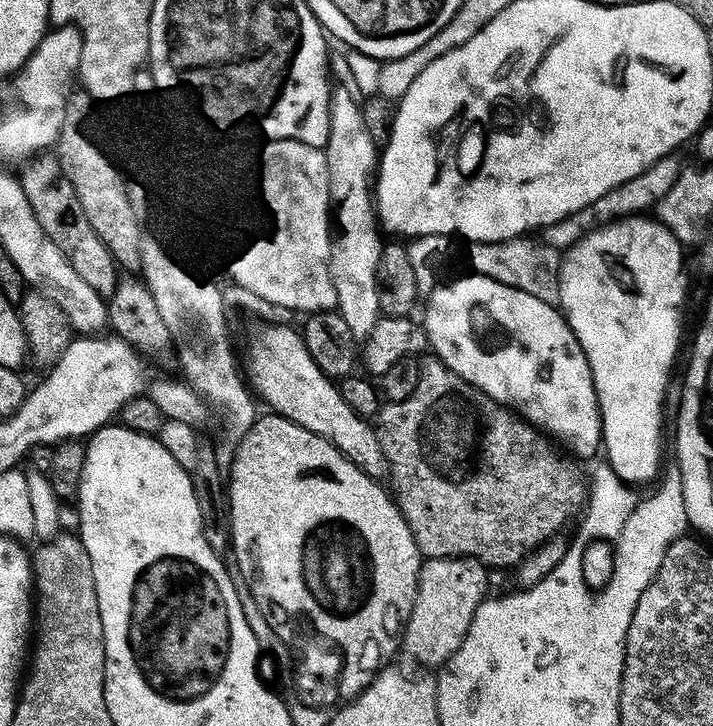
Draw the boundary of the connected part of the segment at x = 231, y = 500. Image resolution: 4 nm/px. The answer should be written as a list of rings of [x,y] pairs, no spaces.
[[[275,414],[257,415],[256,421],[246,430],[246,434],[236,447],[236,453],[232,459],[232,472],[226,479],[228,489],[228,517],[232,526],[233,549],[237,548],[242,555],[260,567],[264,572],[261,582],[266,586],[266,592],[271,593],[272,599],[279,601],[285,608],[297,611],[300,618],[312,619],[312,628],[320,636],[325,636],[329,645],[335,646],[343,657],[343,668],[338,677],[340,692],[345,701],[352,700],[374,682],[376,673],[381,667],[389,663],[388,660],[395,652],[398,652],[398,641],[401,639],[408,615],[412,613],[412,607],[416,601],[416,587],[418,586],[418,574],[422,557],[420,547],[416,545],[414,534],[406,522],[406,518],[400,513],[400,505],[390,495],[389,489],[380,485],[381,481],[375,476],[367,476],[362,468],[359,468],[342,450],[338,450],[326,438],[306,430],[295,424],[293,420],[287,420],[284,416]]]

